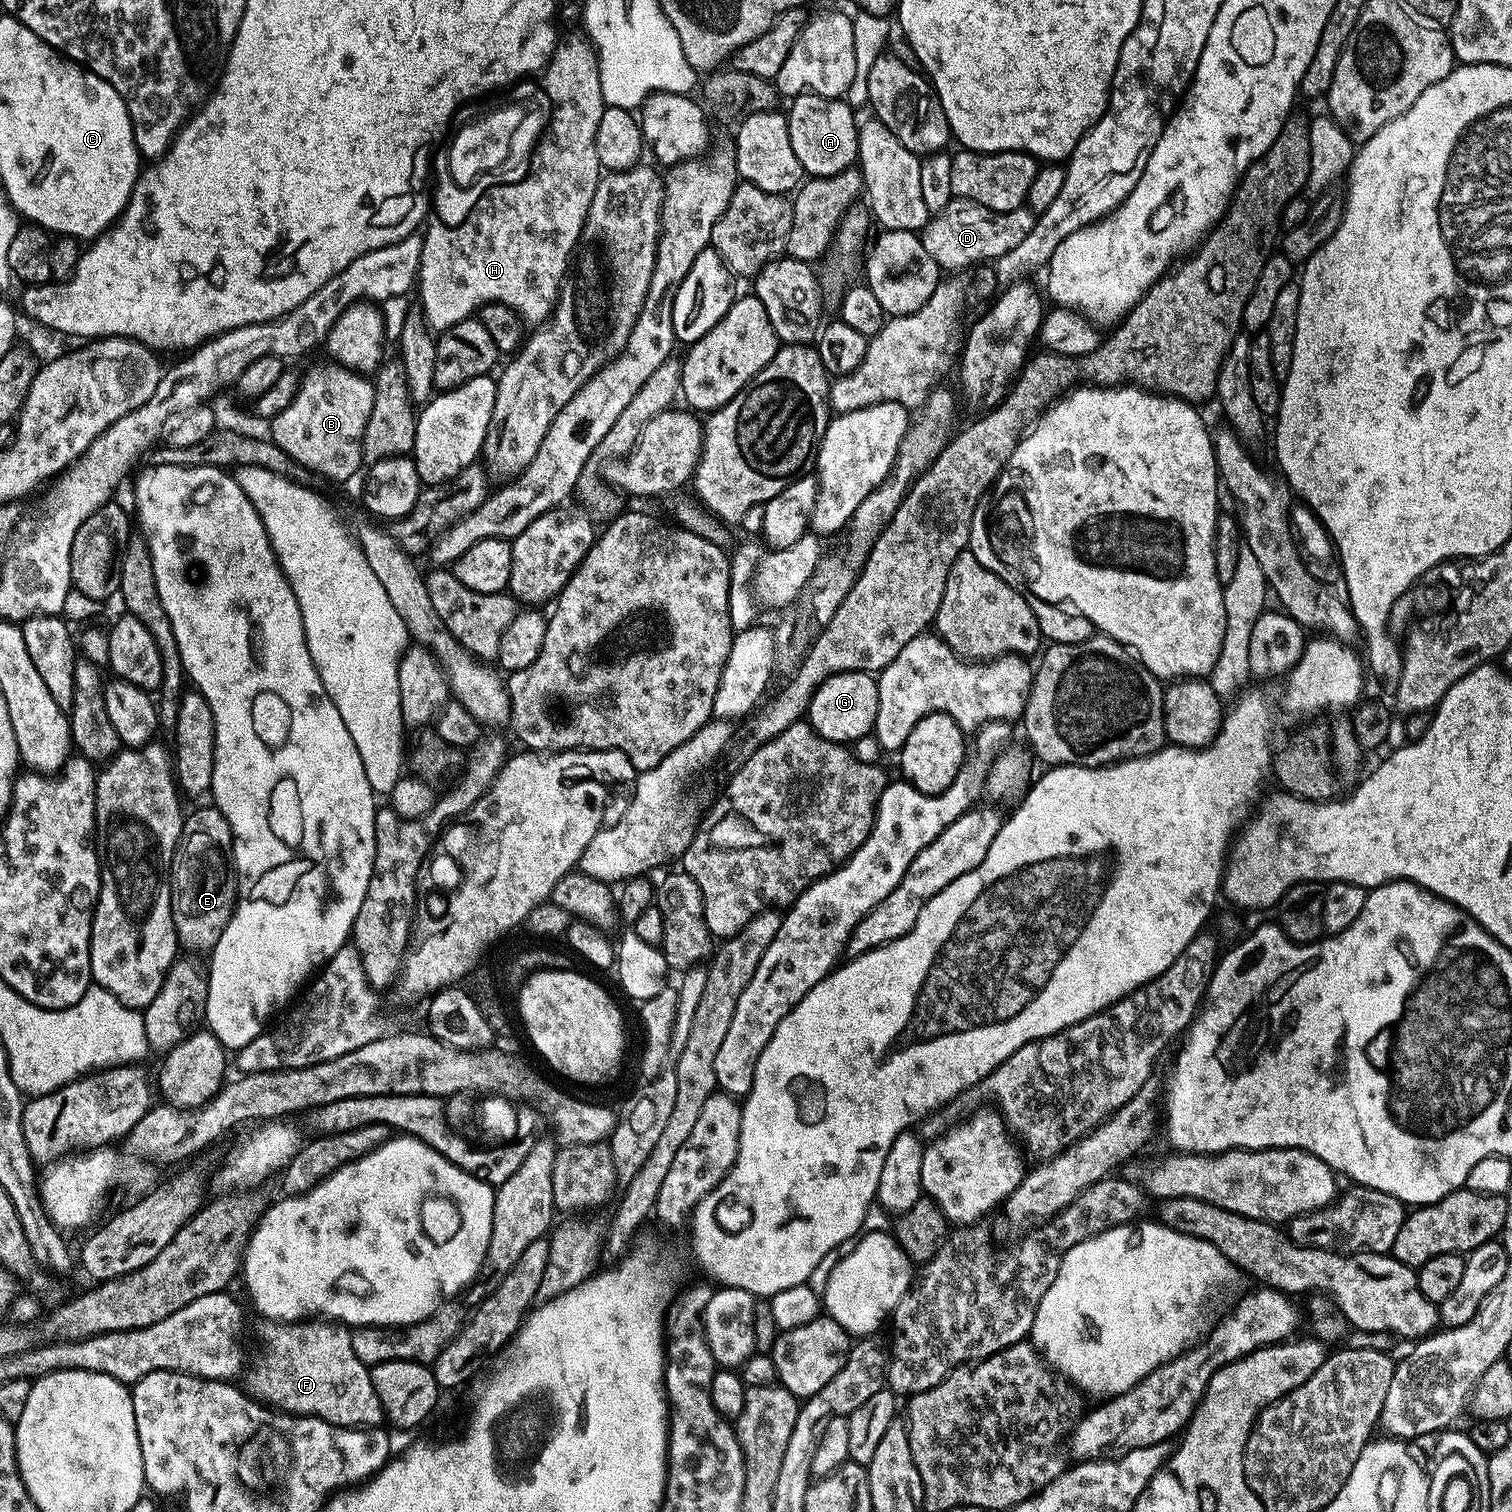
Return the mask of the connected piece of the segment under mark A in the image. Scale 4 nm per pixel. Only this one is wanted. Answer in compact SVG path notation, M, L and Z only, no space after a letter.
M805 94L795 97L791 101L792 109L787 109L790 146L794 146L794 154L798 154L798 162L809 177L838 174L857 163L858 119L846 101Z

